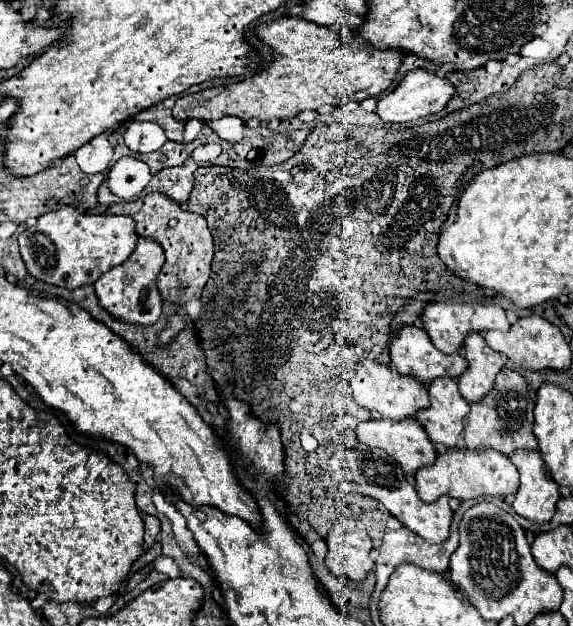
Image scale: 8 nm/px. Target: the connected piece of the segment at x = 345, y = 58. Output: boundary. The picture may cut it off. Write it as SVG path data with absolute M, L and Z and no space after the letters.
M296 16L260 24L256 34L276 50L274 62L260 74L242 82L184 94L172 110L178 120L198 118L210 122L222 116L236 116L240 120L256 118L260 122L270 122L272 118L284 120L304 110L318 110L326 104L338 106L344 100L360 102L386 92L392 86L404 58L402 50L378 50L348 28L332 30Z

